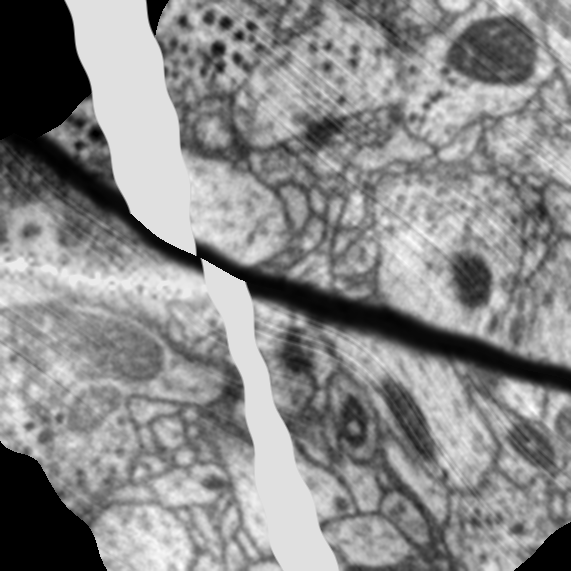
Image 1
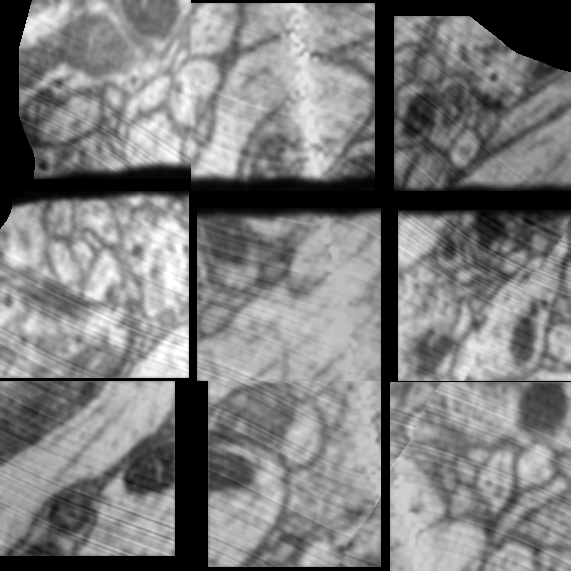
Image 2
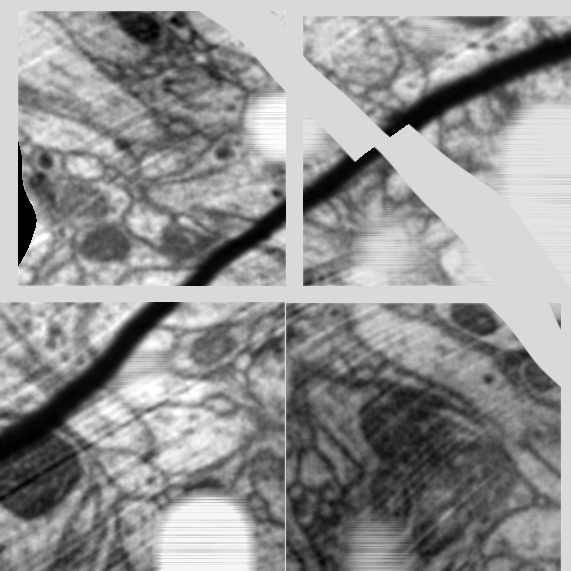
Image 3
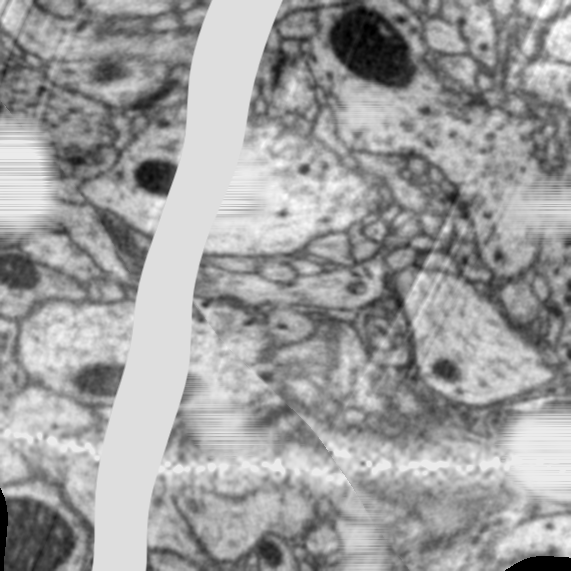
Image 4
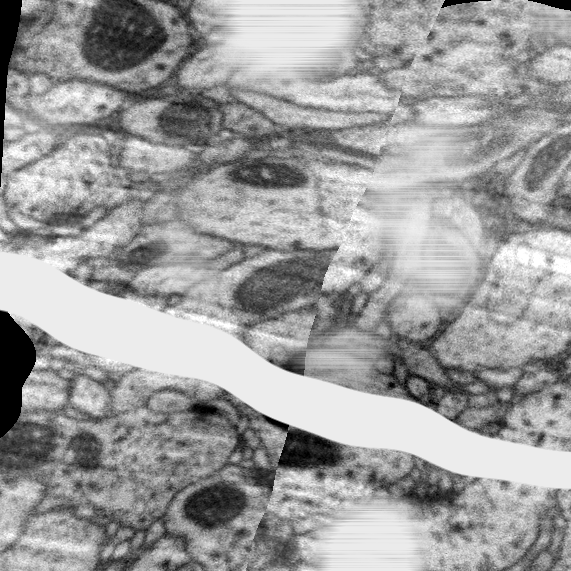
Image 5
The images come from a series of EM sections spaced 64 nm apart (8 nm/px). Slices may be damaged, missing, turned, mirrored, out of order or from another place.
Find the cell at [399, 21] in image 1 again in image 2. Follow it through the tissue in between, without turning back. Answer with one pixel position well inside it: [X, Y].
[495, 484]

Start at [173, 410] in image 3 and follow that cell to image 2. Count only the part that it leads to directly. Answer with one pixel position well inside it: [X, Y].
[150, 154]

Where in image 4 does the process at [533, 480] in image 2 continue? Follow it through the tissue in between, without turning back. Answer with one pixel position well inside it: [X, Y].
[445, 38]

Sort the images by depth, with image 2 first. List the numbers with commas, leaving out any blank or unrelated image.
2, 3, 1, 4, 5

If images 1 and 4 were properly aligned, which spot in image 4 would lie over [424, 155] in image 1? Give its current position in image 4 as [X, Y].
[353, 160]

